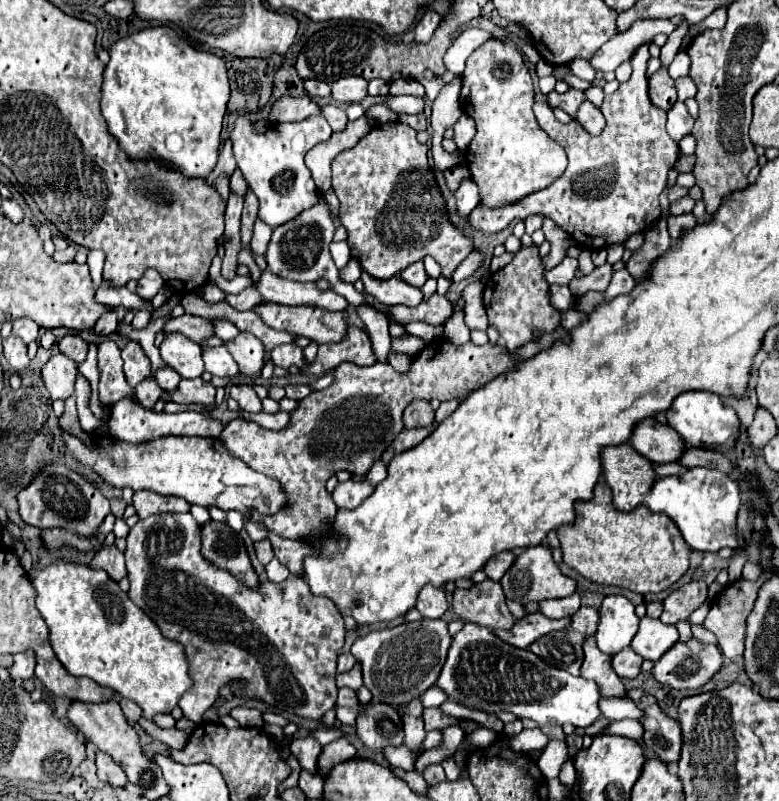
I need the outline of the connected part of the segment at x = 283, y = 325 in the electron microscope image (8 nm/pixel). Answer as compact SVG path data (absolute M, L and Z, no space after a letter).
M265 303L255 307L253 311L259 313L267 325L309 337L317 343L341 341L343 335L347 335L347 327L349 327L347 313L331 313L323 309Z

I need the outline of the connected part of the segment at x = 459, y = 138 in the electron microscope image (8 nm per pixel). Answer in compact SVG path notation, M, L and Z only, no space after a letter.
M463 113L461 119L453 125L453 129L455 129L455 143L457 143L457 147L461 151L465 151L469 147L471 139L473 139L473 135L475 135L475 121L469 115Z

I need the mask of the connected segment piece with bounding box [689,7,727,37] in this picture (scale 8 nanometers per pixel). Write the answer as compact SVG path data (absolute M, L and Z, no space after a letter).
M721 7L721 9L717 9L717 11L713 11L709 17L705 17L705 21L695 23L695 25L689 25L689 35L691 35L691 37L697 37L699 33L703 33L703 31L707 31L707 29L715 29L715 27L725 25L725 21L727 21L727 11Z

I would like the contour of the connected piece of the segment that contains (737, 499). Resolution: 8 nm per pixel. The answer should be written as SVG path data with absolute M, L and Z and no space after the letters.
M695 467L683 475L657 479L651 487L651 493L645 495L643 505L647 505L651 511L661 511L671 517L693 551L715 553L723 547L739 547L737 511L741 507L741 495L737 483L727 473L721 473L717 469Z

